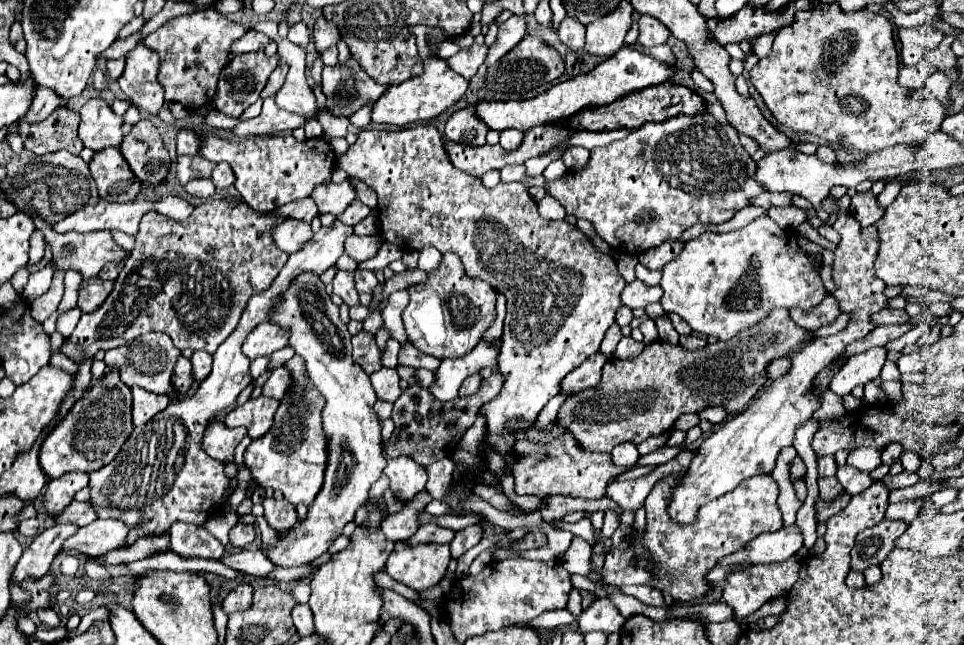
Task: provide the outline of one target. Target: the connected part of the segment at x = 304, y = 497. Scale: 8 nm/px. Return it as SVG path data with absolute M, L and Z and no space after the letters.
M295 354L285 364L285 368L291 372L291 388L279 402L277 414L273 418L273 430L247 446L243 462L261 488L281 490L291 504L305 502L309 506L321 490L327 466L325 434L321 426L325 398L321 398L321 392L313 386L313 382L309 382L309 374L305 374L305 362L301 362L301 356Z

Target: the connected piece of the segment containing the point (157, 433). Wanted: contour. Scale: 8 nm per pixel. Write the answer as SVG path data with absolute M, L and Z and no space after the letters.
M335 220L331 228L321 228L317 234L313 234L313 238L307 240L299 252L289 254L287 264L269 290L249 298L237 330L213 352L213 370L201 382L197 392L191 398L169 402L169 406L161 410L157 418L149 420L145 426L133 428L133 434L127 438L121 454L117 454L109 466L89 474L89 504L95 508L97 518L113 518L129 526L125 548L139 538L167 534L169 526L179 520L203 526L205 520L213 515L213 508L223 504L223 496L232 494L229 478L223 474L225 466L203 452L201 440L207 422L231 406L239 392L253 380L249 374L249 358L245 358L241 350L243 340L259 322L269 320L269 306L281 298L297 274L323 274L329 266L333 266L343 254L343 242L349 234L353 234L353 228Z

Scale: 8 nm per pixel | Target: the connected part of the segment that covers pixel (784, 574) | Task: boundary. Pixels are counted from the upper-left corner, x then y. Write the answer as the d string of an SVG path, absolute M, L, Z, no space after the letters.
M795 556L781 563L751 566L749 570L729 574L727 584L723 588L723 600L733 608L735 616L747 616L747 614L757 612L771 598L781 596L781 594L789 594L791 586L797 582L797 576L799 576L799 562Z

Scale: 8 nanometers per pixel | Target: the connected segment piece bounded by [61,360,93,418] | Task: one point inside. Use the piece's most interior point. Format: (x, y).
(83, 377)

